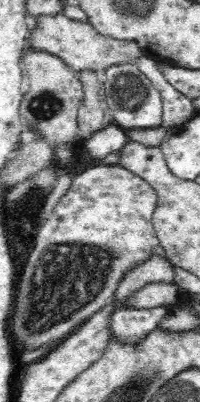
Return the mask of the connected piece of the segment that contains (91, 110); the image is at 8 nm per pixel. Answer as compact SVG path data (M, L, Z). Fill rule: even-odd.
M83 70L78 78L82 83L84 96L78 111L77 124L82 135L89 136L107 125L99 101L99 73L95 70Z

